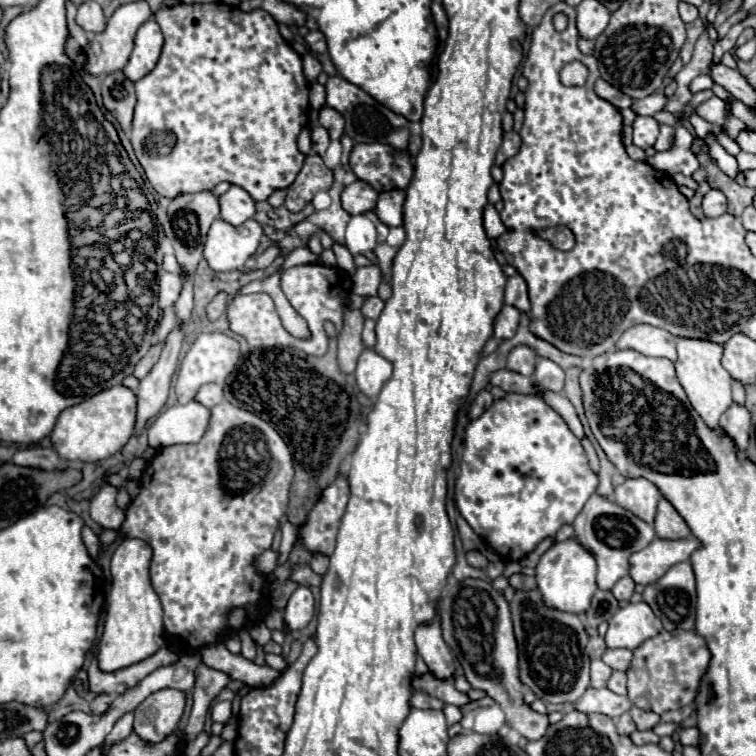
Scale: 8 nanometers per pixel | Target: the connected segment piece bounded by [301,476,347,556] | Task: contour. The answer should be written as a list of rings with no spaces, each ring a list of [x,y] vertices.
[[[339,476],[331,484],[331,488],[323,492],[319,504],[311,510],[311,516],[307,518],[307,528],[303,528],[301,532],[305,548],[309,548],[311,552],[331,556],[331,552],[335,550],[335,536],[345,506],[347,506],[347,478]]]

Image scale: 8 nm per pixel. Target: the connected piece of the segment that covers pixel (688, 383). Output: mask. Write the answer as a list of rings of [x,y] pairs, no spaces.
[[[679,338],[677,340],[677,378],[681,386],[685,388],[685,394],[695,408],[695,412],[705,420],[705,424],[711,430],[717,430],[721,414],[733,404],[731,400],[731,376],[727,376],[727,370],[721,366],[723,346],[709,342],[709,340],[691,340],[691,338]]]

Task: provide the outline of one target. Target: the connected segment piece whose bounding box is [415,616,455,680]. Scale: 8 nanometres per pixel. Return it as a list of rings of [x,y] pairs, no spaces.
[[[439,616],[429,622],[423,624],[415,630],[415,644],[417,644],[417,652],[419,656],[425,660],[429,672],[439,678],[451,678],[455,674],[455,664],[453,664],[453,656],[451,650],[447,648],[443,636],[441,636],[441,628],[439,628]]]

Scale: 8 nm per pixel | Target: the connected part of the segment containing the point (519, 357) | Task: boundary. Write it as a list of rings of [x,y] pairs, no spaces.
[[[515,346],[507,358],[507,368],[517,374],[531,376],[535,370],[535,362],[537,362],[535,350],[531,350],[529,346]]]

